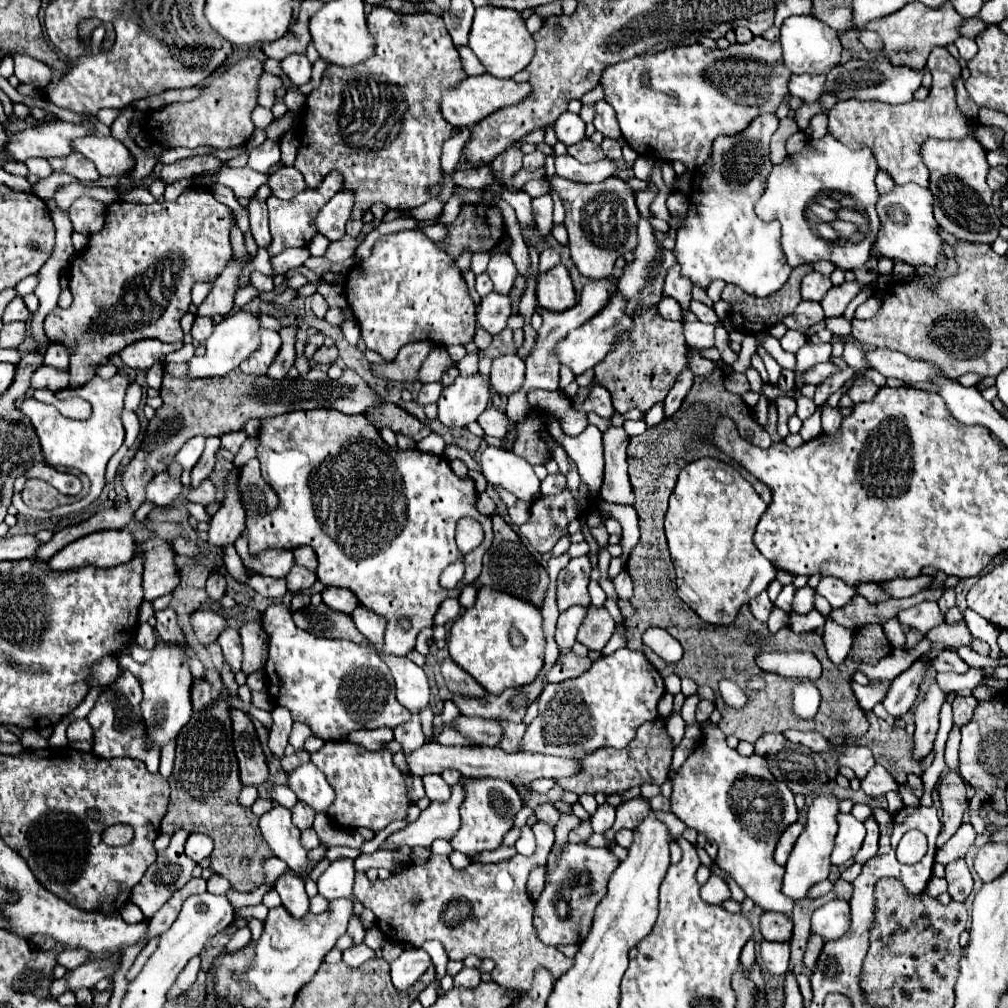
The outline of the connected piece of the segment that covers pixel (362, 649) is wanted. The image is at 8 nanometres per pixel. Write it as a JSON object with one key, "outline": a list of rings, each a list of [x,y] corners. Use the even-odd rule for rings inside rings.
{"outline":[[[270,605],[262,615],[262,629],[268,635],[268,661],[264,671],[268,675],[270,697],[276,705],[286,707],[294,721],[300,721],[312,729],[312,733],[324,741],[348,739],[358,729],[398,727],[410,719],[410,713],[398,705],[394,697],[394,677],[386,663],[380,659],[372,645],[354,645],[342,639],[320,639],[308,631],[302,631],[292,621],[292,611],[284,605]]]}

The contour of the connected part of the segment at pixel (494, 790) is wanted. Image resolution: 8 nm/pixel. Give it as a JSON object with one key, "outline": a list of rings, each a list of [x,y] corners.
{"outline":[[[466,779],[466,799],[460,807],[462,825],[450,839],[452,849],[474,857],[482,851],[494,851],[502,845],[504,835],[514,827],[514,817],[522,809],[518,791],[508,781],[488,781],[488,779]]]}

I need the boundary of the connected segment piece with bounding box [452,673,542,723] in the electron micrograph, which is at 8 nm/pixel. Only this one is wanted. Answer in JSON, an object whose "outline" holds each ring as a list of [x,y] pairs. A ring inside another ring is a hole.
{"outline":[[[542,673],[538,679],[522,689],[506,689],[502,695],[486,695],[484,699],[470,699],[452,695],[454,705],[460,709],[460,715],[466,717],[482,717],[482,719],[498,719],[498,721],[514,721],[520,723],[524,719],[526,707],[542,693]]]}

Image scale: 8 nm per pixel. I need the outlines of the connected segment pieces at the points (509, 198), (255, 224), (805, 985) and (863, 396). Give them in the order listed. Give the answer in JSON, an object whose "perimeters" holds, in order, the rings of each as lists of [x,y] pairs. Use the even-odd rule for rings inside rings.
{"perimeters":[[[[502,189],[502,191],[500,191],[500,197],[502,197],[502,199],[516,211],[518,221],[520,221],[522,227],[534,223],[532,209],[530,209],[530,197],[528,197],[524,191],[520,191],[520,193],[510,193],[510,191]]],[[[256,195],[250,197],[252,201],[252,209],[248,209],[250,213],[250,227],[252,227],[252,237],[256,241],[258,247],[268,247],[270,245],[270,233],[268,233],[268,213],[266,213],[266,203],[260,201]]],[[[798,974],[796,980],[799,985],[800,993],[802,994],[802,997],[804,997],[804,1005],[808,1005],[808,1003],[812,1001],[812,987],[810,979],[803,974]]],[[[860,377],[852,383],[848,395],[854,403],[864,403],[864,401],[870,401],[874,395],[878,393],[878,385],[874,385],[870,379],[866,377]]]]}

